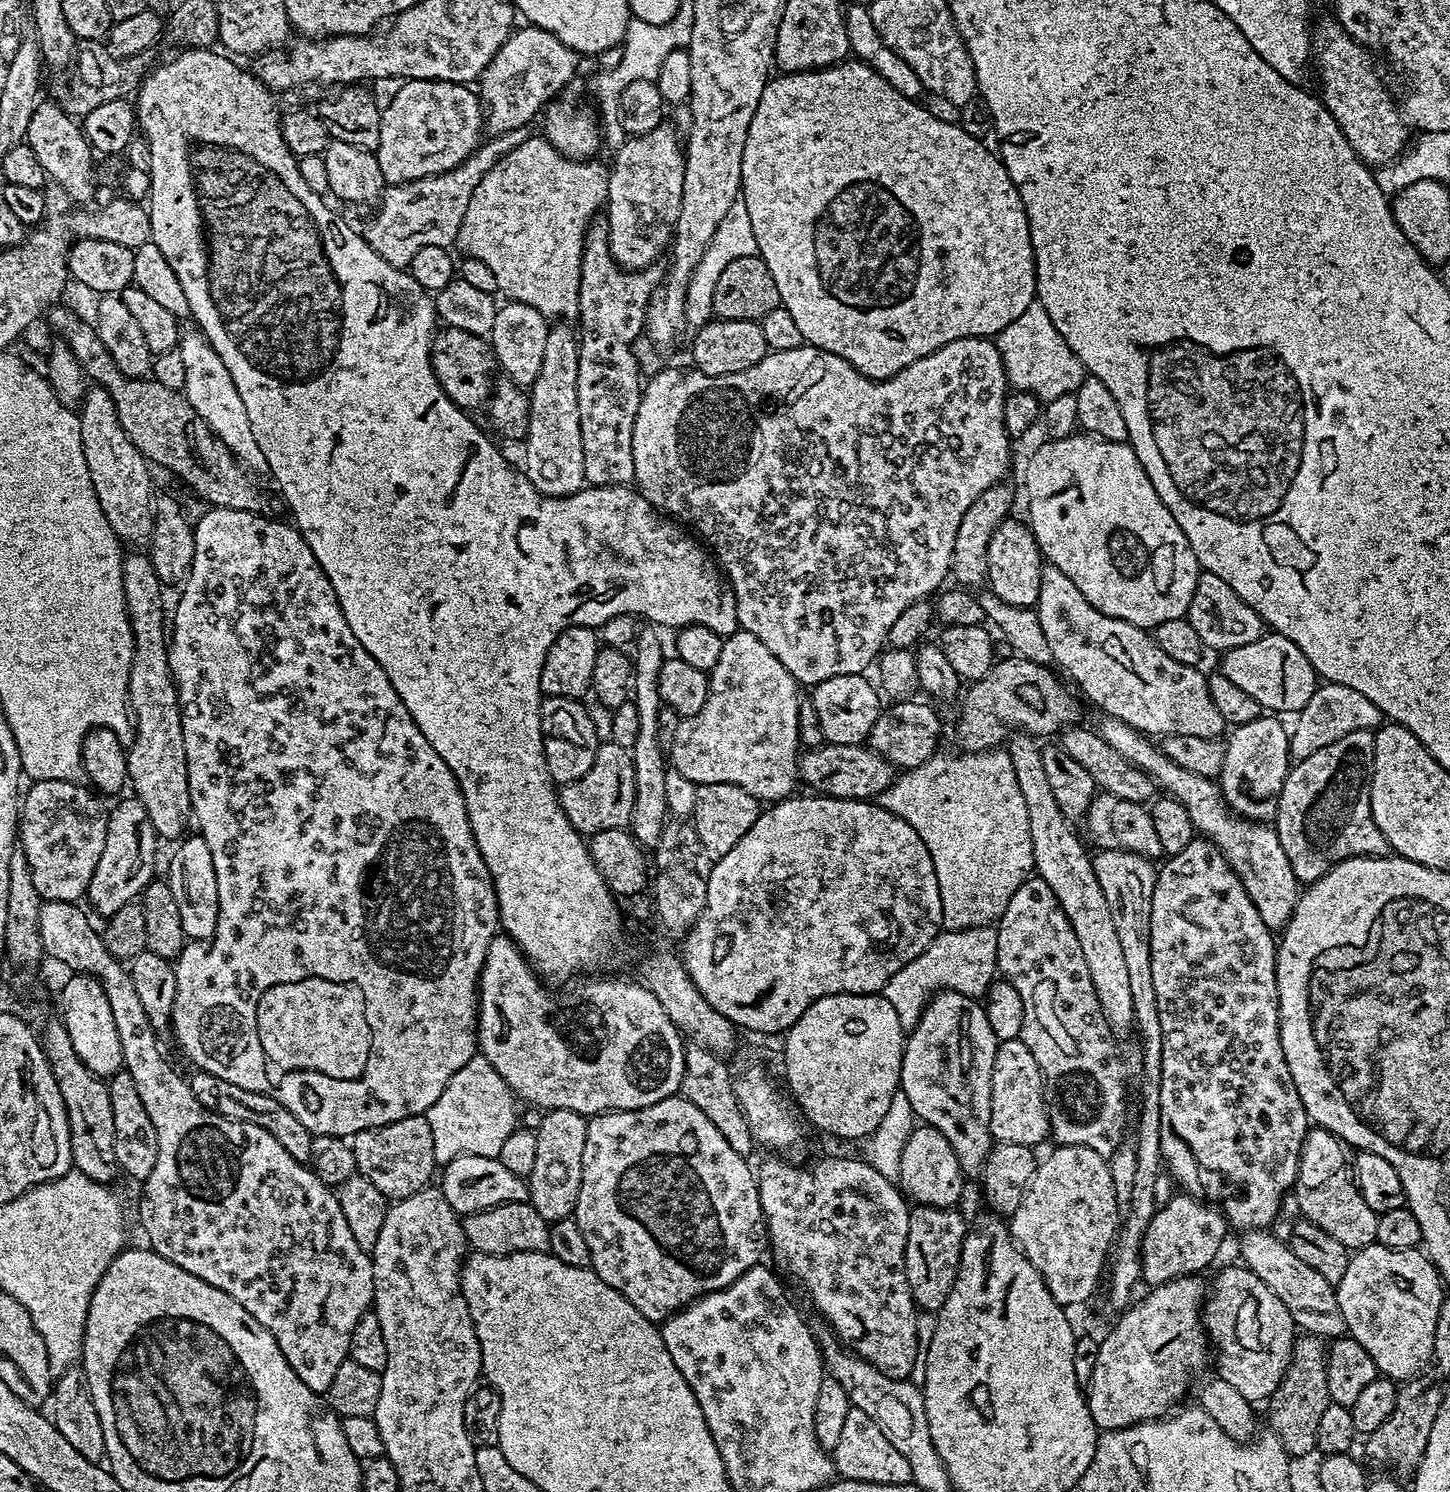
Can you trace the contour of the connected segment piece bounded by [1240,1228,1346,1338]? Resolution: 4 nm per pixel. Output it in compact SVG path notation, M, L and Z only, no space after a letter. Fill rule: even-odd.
M1253 1228L1245 1231L1240 1240L1240 1256L1243 1267L1249 1268L1278 1298L1282 1298L1282 1306L1290 1310L1297 1327L1307 1335L1321 1338L1338 1338L1345 1333L1346 1327L1341 1316L1338 1298L1333 1284L1326 1282L1322 1274L1318 1274L1311 1266L1306 1266L1295 1256L1294 1250L1288 1247L1271 1231Z

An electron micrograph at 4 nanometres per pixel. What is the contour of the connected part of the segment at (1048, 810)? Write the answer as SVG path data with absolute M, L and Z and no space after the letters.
M1019 730L1011 733L1006 741L1018 788L1022 790L1022 798L1026 798L1034 872L1039 880L1050 886L1050 890L1054 890L1054 898L1058 898L1074 930L1074 938L1078 938L1078 946L1082 946L1082 958L1086 958L1086 970L1090 970L1090 982L1094 982L1100 1009L1109 1028L1117 1037L1124 1036L1134 1024L1134 1001L1130 999L1130 977L1118 930L1114 926L1114 914L1110 914L1110 902L1106 902L1106 894L1102 894L1102 886L1098 886L1098 874L1094 874L1090 852L1084 849L1085 841L1082 836L1080 841L1079 834L1072 829L1075 828L1073 821L1058 810L1058 802L1042 767L1040 749L1041 745L1033 737Z

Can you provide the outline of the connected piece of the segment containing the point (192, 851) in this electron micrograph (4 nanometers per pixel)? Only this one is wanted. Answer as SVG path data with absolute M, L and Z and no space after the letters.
M188 834L173 848L176 849L172 852L166 879L174 893L174 902L178 902L178 914L182 914L182 930L189 941L211 941L218 926L218 874L214 874L210 846L206 846L200 835Z

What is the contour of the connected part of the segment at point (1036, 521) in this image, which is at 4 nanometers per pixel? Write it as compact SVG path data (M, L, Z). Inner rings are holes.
M1073 434L1061 440L1048 438L1044 442L1045 444L1029 458L1028 465L1024 468L1024 492L1028 495L1026 523L1031 528L1045 561L1058 566L1058 570L1062 570L1062 574L1066 574L1066 578L1070 578L1070 582L1074 582L1074 586L1082 590L1086 602L1090 602L1090 606L1102 610L1102 614L1110 618L1118 618L1122 622L1130 622L1139 628L1151 630L1157 628L1162 622L1187 617L1190 598L1194 598L1194 586L1198 582L1202 569L1186 534L1182 534L1182 526L1174 522L1174 514L1166 510L1162 498L1158 498L1158 490L1154 490L1150 478L1146 478L1146 470L1142 470L1142 462L1138 462L1138 454L1134 454L1132 445L1127 442L1119 444L1101 440L1099 436L1091 434Z

